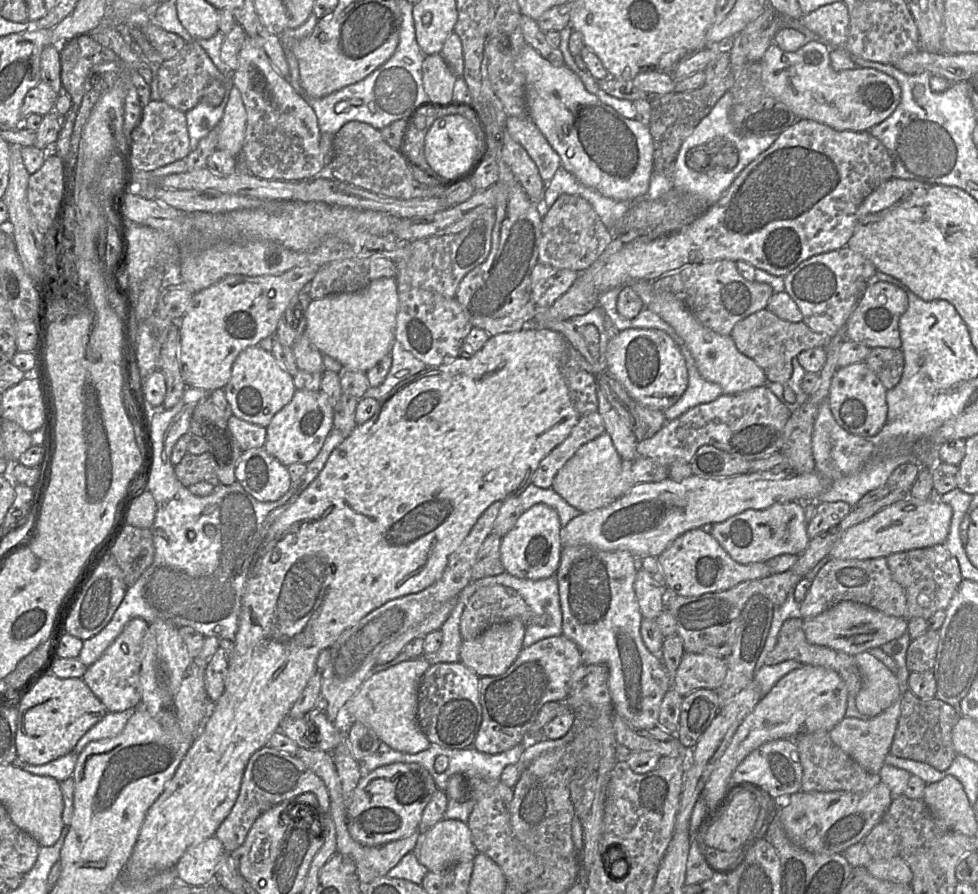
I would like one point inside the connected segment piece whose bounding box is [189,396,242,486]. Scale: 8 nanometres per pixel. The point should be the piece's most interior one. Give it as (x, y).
(207, 422)

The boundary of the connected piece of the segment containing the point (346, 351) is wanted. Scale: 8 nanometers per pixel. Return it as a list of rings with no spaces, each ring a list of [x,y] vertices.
[[[379,278],[354,293],[337,293],[312,300],[306,313],[304,333],[322,353],[342,366],[367,372],[391,353],[395,341],[398,291],[395,278]]]

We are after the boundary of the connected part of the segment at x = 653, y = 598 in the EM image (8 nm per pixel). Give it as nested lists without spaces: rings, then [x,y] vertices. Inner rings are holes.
[[[638,566],[634,588],[642,616],[656,619],[664,609],[662,594],[665,587],[660,586],[647,571]]]

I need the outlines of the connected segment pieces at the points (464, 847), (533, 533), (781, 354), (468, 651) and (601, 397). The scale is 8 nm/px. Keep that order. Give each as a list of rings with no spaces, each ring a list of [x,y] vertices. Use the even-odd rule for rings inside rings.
[[[442,819],[420,834],[413,851],[422,865],[438,873],[458,863],[473,861],[478,853],[468,825],[454,819]]]
[[[537,503],[524,511],[501,540],[500,558],[504,571],[523,579],[539,580],[555,575],[562,550],[561,524],[552,507]]]
[[[766,309],[757,311],[739,321],[731,332],[737,349],[751,358],[764,371],[768,382],[786,382],[792,375],[792,360],[802,351],[826,347],[829,338],[811,330],[803,321],[782,320]]]
[[[520,618],[489,626],[480,635],[463,640],[460,662],[479,677],[506,672],[523,649],[526,625]]]
[[[599,387],[597,390],[598,398],[598,413],[601,415],[605,431],[611,436],[614,447],[616,448],[619,456],[622,460],[631,460],[636,456],[636,447],[638,440],[634,435],[633,431],[627,425],[625,420],[617,413],[614,407],[609,403],[604,391]]]

